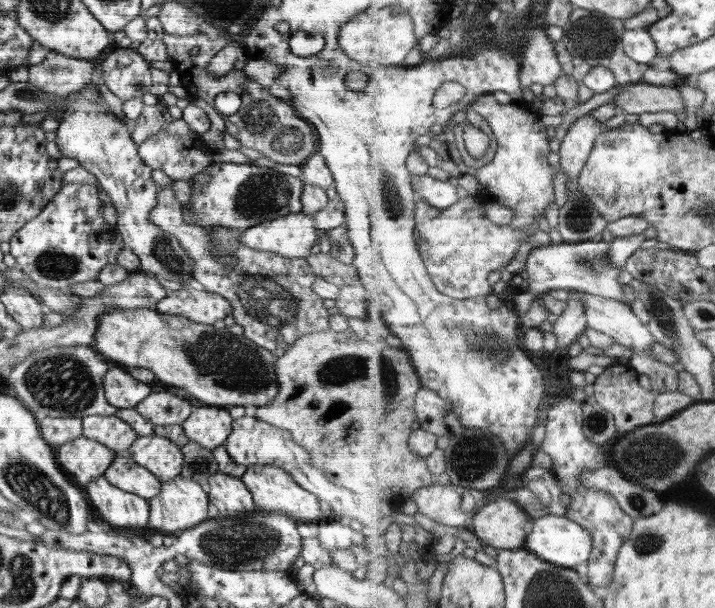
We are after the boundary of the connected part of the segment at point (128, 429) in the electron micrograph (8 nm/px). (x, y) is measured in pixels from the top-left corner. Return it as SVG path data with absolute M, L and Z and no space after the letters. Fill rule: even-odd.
M85 416L82 421L83 435L100 441L116 454L126 453L129 446L138 436L137 432L121 418L114 416Z

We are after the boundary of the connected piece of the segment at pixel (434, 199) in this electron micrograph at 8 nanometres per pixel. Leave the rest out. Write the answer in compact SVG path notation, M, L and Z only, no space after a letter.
M425 174L413 175L413 183L421 196L434 206L445 209L454 206L454 203L460 200L458 185L454 186L452 182Z

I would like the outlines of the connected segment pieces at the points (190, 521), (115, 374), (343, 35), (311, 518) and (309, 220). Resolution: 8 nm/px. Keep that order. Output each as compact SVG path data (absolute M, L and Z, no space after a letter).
M181 474L162 482L160 494L148 501L148 526L156 526L158 530L183 531L208 519L207 492L196 481L184 478Z
M117 365L105 372L103 388L106 401L119 409L134 409L155 389L150 385L135 380L126 368L121 368Z
M396 5L388 8L369 8L342 25L338 44L344 54L359 64L404 64L414 48L419 48L416 22L408 8Z
M271 464L252 465L247 467L240 479L252 493L253 501L258 508L282 513L299 523L320 523L328 519L321 500L314 493L301 487L283 467Z
M302 212L257 224L240 233L241 245L276 253L284 256L284 259L306 259L321 236L320 230L315 227L313 215Z

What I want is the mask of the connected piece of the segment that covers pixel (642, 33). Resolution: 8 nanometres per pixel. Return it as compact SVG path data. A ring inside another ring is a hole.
M643 27L627 30L623 39L629 56L638 62L644 63L646 66L652 64L656 58L661 56L658 41L650 28L644 29Z

